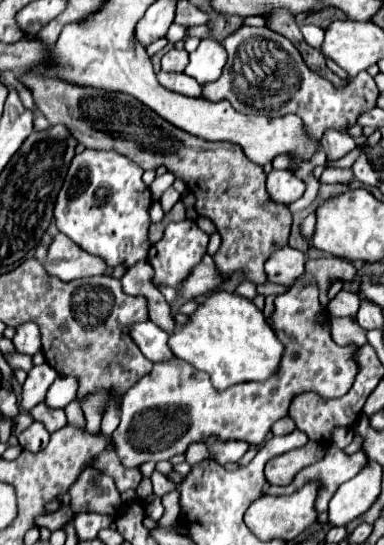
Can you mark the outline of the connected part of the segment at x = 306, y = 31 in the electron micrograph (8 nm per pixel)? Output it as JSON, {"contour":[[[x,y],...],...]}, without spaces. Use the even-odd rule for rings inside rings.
{"contour":[[[303,25],[301,27],[301,33],[305,37],[305,41],[313,47],[321,47],[323,39],[325,39],[325,29],[319,27],[319,25]]]}

